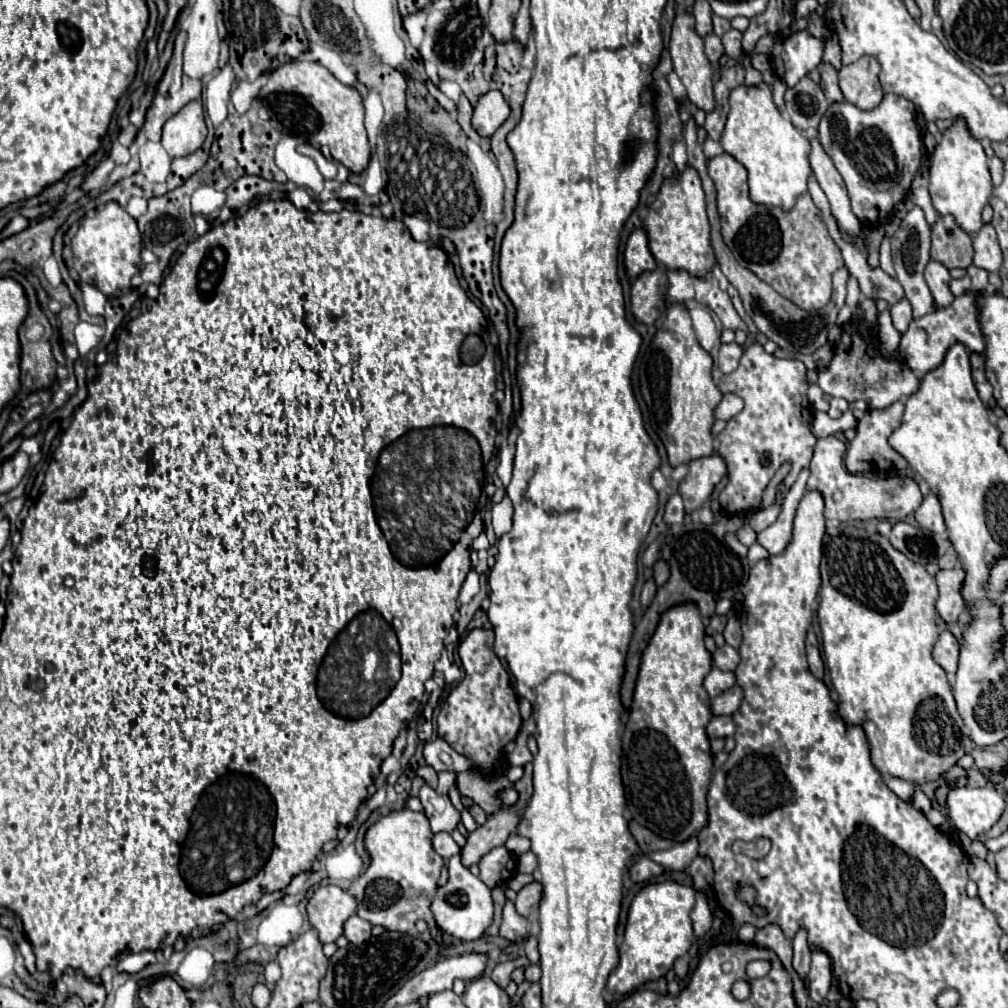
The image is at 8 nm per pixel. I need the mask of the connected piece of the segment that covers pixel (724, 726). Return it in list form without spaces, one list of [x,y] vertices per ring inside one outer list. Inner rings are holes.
[[[721,715],[721,717],[713,717],[707,725],[707,737],[713,741],[717,737],[729,737],[735,733],[735,723],[729,715]]]

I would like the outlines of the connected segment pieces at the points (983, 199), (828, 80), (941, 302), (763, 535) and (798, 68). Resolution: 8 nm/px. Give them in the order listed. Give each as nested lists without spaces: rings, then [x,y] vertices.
[[[955,119],[955,123],[943,131],[941,141],[931,155],[931,161],[933,167],[929,167],[929,193],[937,213],[953,215],[967,233],[979,231],[983,225],[981,213],[991,197],[993,185],[989,173],[989,159],[983,151],[983,145],[971,135],[971,131],[967,131],[967,127],[963,127],[963,119]]]
[[[821,61],[817,71],[821,75],[821,89],[823,89],[825,97],[827,97],[827,101],[829,103],[831,101],[843,101],[843,93],[841,93],[839,85],[837,85],[837,71],[835,71],[835,67],[831,63]]]
[[[929,261],[925,267],[925,281],[933,293],[933,299],[937,301],[939,307],[947,307],[953,301],[953,295],[949,291],[949,269],[943,267],[943,263]]]
[[[803,469],[795,481],[795,485],[791,487],[791,491],[787,493],[783,505],[781,505],[781,513],[777,517],[777,521],[773,525],[769,525],[767,529],[763,529],[761,533],[757,533],[757,543],[763,545],[771,555],[781,553],[787,543],[791,541],[791,529],[793,529],[793,517],[795,517],[795,509],[799,505],[799,499],[805,493],[805,485],[807,485],[807,475],[809,471]]]
[[[807,29],[797,31],[781,43],[777,55],[775,51],[771,53],[773,69],[789,87],[793,87],[801,77],[817,67],[823,57],[823,47],[823,39],[811,35]]]

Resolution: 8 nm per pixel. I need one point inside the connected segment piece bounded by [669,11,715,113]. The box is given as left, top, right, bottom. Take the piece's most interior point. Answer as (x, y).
(691, 64)

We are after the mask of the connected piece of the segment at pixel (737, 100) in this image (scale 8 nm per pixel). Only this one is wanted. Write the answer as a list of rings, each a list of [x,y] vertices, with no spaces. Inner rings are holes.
[[[767,83],[739,85],[729,93],[729,115],[721,135],[723,149],[745,165],[749,171],[749,193],[755,203],[779,205],[791,209],[801,193],[807,191],[809,141],[773,103]]]

